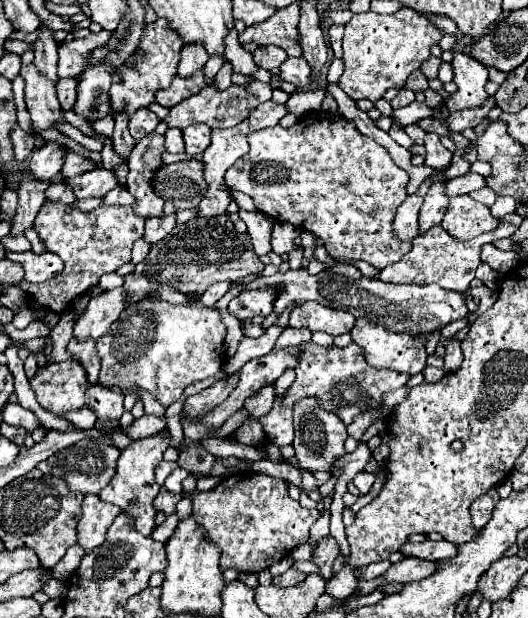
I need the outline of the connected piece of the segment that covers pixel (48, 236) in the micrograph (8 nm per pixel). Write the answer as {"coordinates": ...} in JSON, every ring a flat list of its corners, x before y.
{"coordinates":[[48,203,42,205,34,221,34,229,46,243,48,251,64,259,64,271,58,275,58,279,44,281,40,285,30,285,28,281,22,281,18,285,28,293,28,299,36,301,40,307,62,313,70,309,72,301,78,295,96,287,104,273,116,271,120,265,130,261,134,241,142,237,144,219,138,219,138,215,134,215,134,211,126,205,98,207,90,213,82,213,72,205]]}

